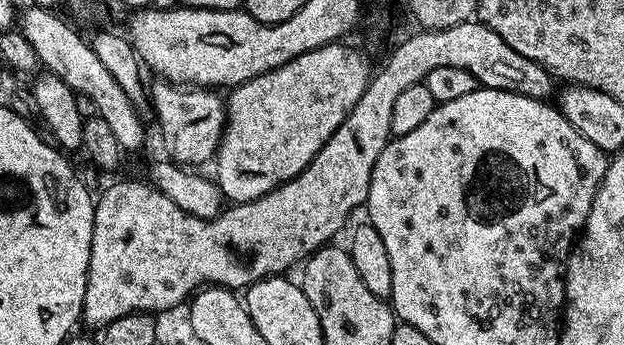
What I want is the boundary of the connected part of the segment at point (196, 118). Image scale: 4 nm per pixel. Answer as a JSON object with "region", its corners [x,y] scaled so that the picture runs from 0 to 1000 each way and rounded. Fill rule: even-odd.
{"region":[[[248,232],[237,278],[244,328],[253,336],[253,374],[274,458],[292,484],[321,484],[329,467],[345,464],[356,383],[362,365],[362,296],[337,252],[293,252],[269,235]]]}

